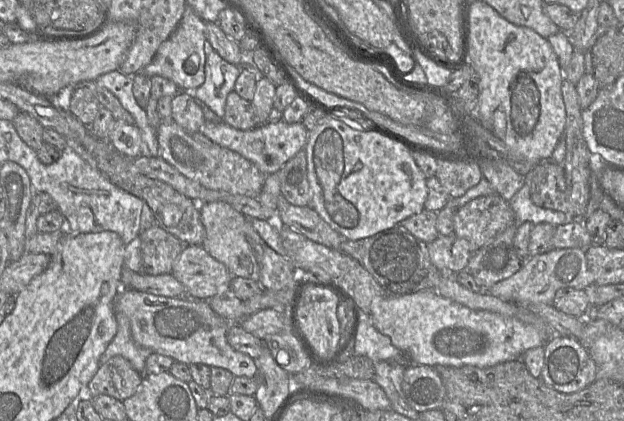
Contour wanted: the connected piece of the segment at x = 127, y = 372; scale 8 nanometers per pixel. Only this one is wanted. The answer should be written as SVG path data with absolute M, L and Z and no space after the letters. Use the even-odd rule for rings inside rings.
M114 356L100 365L88 383L93 397L109 395L123 401L136 393L143 375L122 356Z

